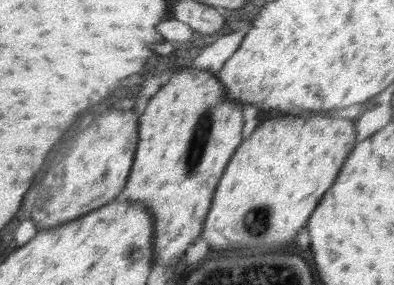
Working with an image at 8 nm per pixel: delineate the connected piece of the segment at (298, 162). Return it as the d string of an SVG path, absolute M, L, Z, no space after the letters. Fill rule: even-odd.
M287 112L287 114L280 114L278 117L264 120L258 125L253 133L246 137L236 149L236 152L232 155L228 166L226 166L224 174L221 176L221 181L216 187L210 210L206 215L203 222L203 229L201 237L208 243L210 250L232 250L232 248L256 248L260 252L272 252L276 248L282 248L282 246L288 246L292 244L296 238L296 234L306 226L312 210L318 206L318 202L322 200L324 193L334 184L344 161L348 158L351 150L354 149L356 140L355 120L344 119L339 117L330 117L327 114L315 114L312 112Z

